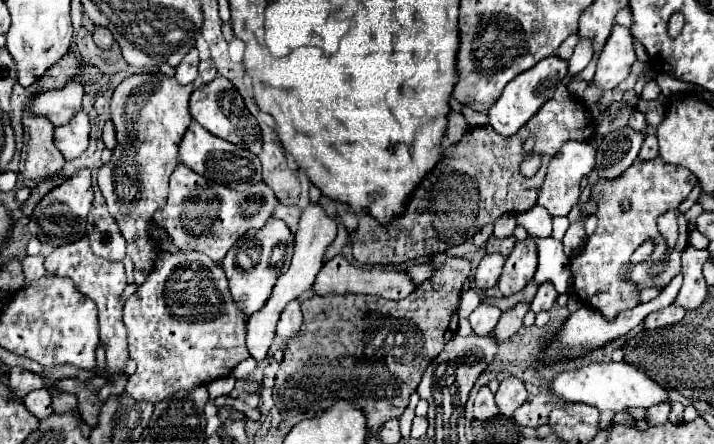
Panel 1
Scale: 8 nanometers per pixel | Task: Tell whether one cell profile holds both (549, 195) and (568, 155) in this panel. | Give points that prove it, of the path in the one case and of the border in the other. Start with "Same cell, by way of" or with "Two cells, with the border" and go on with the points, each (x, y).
Same cell, by way of (554, 175)

